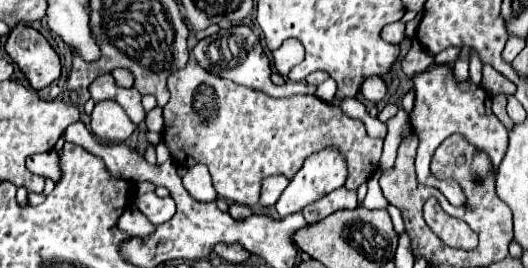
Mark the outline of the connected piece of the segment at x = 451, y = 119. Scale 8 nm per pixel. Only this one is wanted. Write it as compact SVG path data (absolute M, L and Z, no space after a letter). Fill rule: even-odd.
M436 65L414 77L414 87L416 87L416 103L409 119L413 131L420 137L420 147L416 155L416 175L420 183L428 183L430 159L436 147L452 133L464 135L480 151L486 151L494 167L500 165L508 147L508 129L492 113L490 95L480 85L474 85L470 79L456 81L450 65Z

